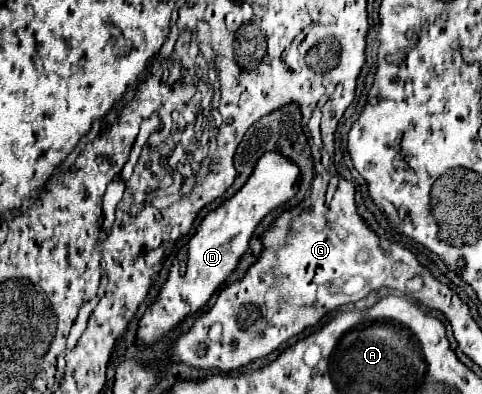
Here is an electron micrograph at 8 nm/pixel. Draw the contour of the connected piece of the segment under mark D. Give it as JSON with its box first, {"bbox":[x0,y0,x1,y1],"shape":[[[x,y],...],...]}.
{"bbox":[138,152,300,344],"shape":[[[266,152],[254,166],[252,176],[248,182],[222,206],[212,210],[198,226],[196,234],[190,238],[190,242],[182,248],[182,252],[188,256],[188,262],[184,270],[180,270],[178,260],[174,262],[170,276],[166,284],[160,290],[158,300],[146,310],[144,318],[140,320],[138,328],[138,342],[152,344],[166,332],[170,332],[184,316],[194,314],[200,310],[210,296],[220,288],[228,276],[238,266],[240,258],[248,252],[250,240],[254,236],[254,230],[260,226],[260,222],[278,206],[290,202],[298,192],[298,178],[300,170],[296,162],[292,162],[288,156],[280,152]]]}

